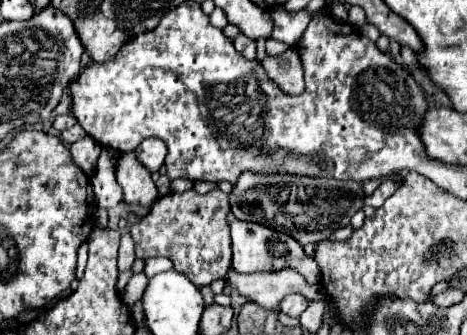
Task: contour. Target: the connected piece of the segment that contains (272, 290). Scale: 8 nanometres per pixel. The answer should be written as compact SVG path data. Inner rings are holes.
M230 269L226 281L248 301L258 303L264 309L278 309L280 301L288 293L302 293L310 301L326 299L320 285L308 285L302 275L292 269L272 271L272 273L246 273L238 275L238 271Z

